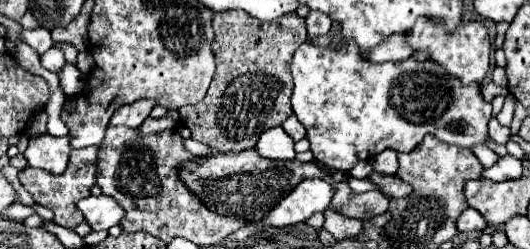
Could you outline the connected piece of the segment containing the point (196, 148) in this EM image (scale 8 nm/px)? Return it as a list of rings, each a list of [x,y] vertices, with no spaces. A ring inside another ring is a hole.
[[[187,139],[187,141],[183,141],[183,143],[185,143],[185,147],[187,147],[193,155],[199,155],[199,157],[203,157],[203,155],[213,155],[213,149],[207,147],[207,145],[203,145],[203,143],[197,143],[197,141],[193,141],[193,139]]]

